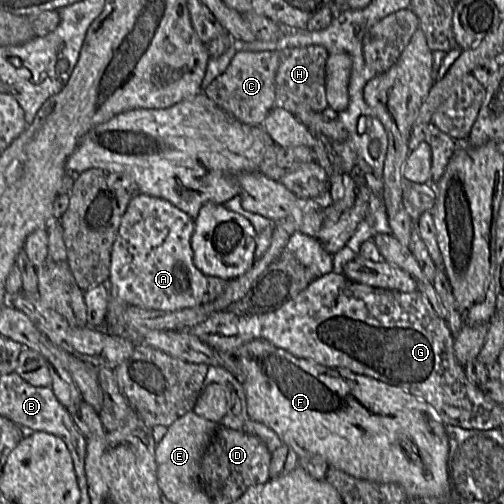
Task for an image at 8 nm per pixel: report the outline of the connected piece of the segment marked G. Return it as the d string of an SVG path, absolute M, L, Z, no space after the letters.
M330 272L329 274L316 278L305 290L276 312L256 316L242 316L232 313L229 310L224 310L210 315L205 321L186 329L186 331L197 336L202 342L210 346L216 352L235 354L244 344L254 339L265 339L274 346L282 348L296 357L312 360L327 367L347 368L356 374L365 375L391 386L399 387L419 398L436 412L445 425L458 426L465 429L492 430L500 428L502 424L502 419L500 419L501 415L499 413L499 411L501 411L501 404L496 405L495 402L483 394L480 387L468 380L464 367L459 364L455 357L455 336L448 326L448 323L436 313L428 297L419 290L414 292L401 292L398 290L373 287L351 280L347 278L344 273Z

